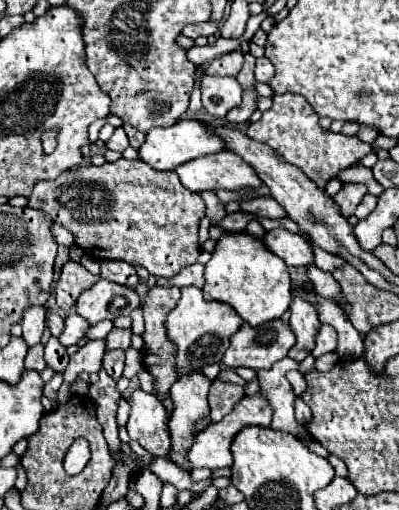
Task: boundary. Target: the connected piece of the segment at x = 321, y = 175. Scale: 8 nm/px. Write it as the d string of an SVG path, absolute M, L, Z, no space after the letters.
M298 94L274 96L272 108L264 112L258 122L250 124L246 134L258 142L268 144L292 166L298 166L318 188L326 188L326 184L336 178L340 170L346 170L348 166L360 162L370 152L370 146L360 142L356 136L344 136L334 134L330 130L322 130L314 110Z

